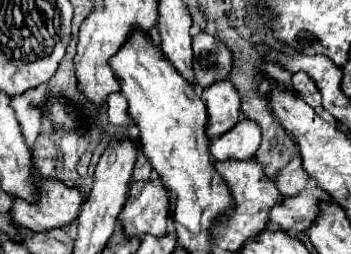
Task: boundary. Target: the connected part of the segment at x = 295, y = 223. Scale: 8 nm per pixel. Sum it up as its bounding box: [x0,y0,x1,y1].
[269,185,331,231]

